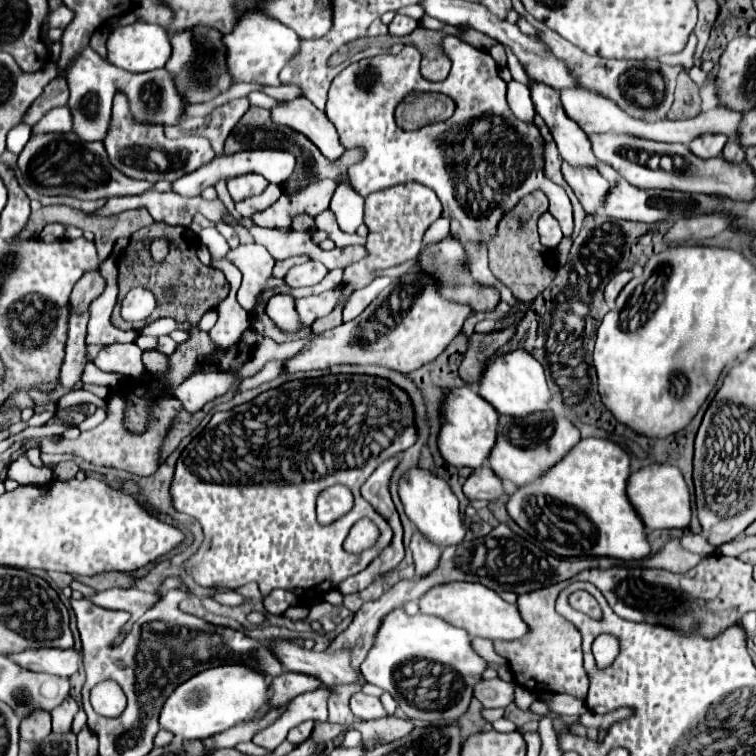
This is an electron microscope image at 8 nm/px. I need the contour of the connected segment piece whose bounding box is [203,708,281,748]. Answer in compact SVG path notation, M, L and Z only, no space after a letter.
M281 708L277 710L269 710L263 718L257 718L257 720L247 720L247 722L241 722L239 726L233 726L221 734L215 734L211 738L205 738L203 742L209 746L209 748L233 748L237 746L239 742L245 742L245 740L251 740L253 734L261 728L265 728L267 724L271 724L277 716L279 716Z

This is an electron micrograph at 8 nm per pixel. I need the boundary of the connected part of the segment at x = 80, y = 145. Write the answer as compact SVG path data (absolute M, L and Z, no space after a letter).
M75 132L33 134L19 154L19 170L31 188L47 196L75 196L83 200L97 200L125 194L143 194L153 186L151 182L129 180L127 176L123 176L109 164L107 152L101 142L87 142L75 136Z

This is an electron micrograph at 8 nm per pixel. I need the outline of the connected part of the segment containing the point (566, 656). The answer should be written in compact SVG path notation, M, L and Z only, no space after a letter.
M559 582L559 584L539 588L535 592L527 592L519 596L517 606L519 606L521 618L529 624L531 632L521 640L497 640L495 650L509 660L515 682L525 688L531 688L535 694L567 692L567 694L585 699L589 680L583 668L579 630L555 610L555 600L567 584L569 582Z

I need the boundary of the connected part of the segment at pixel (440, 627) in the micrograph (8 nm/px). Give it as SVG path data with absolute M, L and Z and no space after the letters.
M393 610L383 618L379 634L361 664L361 674L369 684L375 684L387 690L399 708L411 720L427 720L427 722L455 722L459 720L471 704L473 688L483 680L483 672L487 670L487 662L473 650L471 638L463 628L455 628L437 616L415 614L409 616L403 610Z

